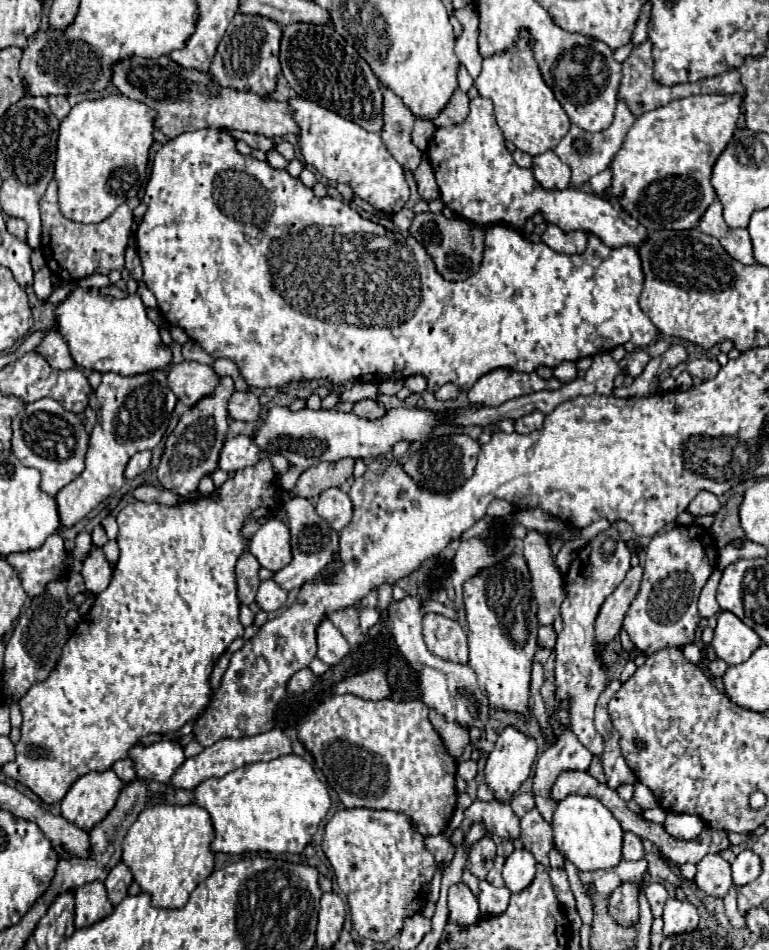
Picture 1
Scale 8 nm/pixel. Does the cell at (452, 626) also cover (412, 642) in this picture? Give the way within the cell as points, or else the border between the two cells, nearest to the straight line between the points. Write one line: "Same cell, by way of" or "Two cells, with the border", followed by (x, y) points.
Two cells, with the border (425, 613), (422, 634), (426, 648), (433, 655), (439, 656), (441, 659), (457, 662), (458, 664), (467, 664)

